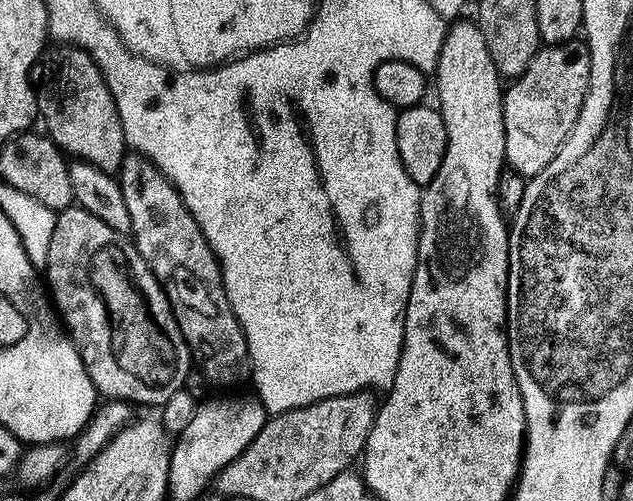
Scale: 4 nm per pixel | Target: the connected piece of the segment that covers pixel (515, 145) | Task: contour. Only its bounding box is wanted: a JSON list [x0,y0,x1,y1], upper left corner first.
[503,44,591,179]

